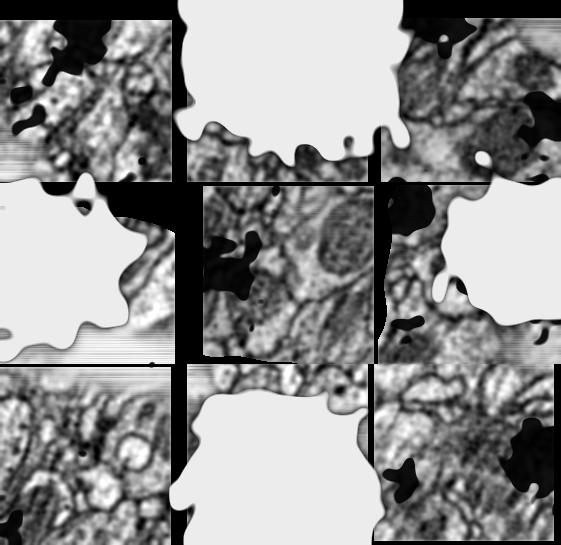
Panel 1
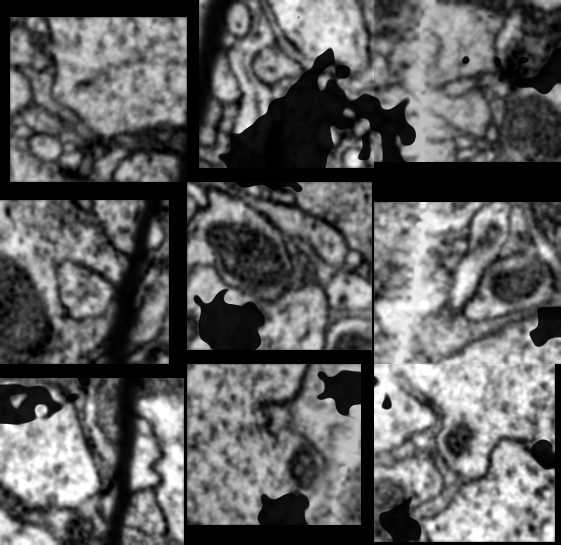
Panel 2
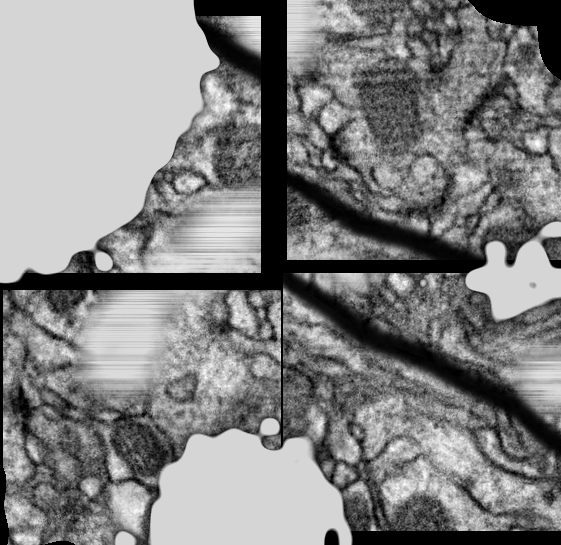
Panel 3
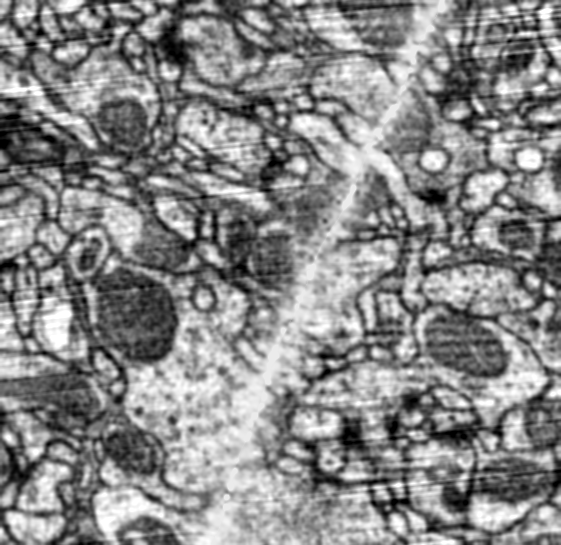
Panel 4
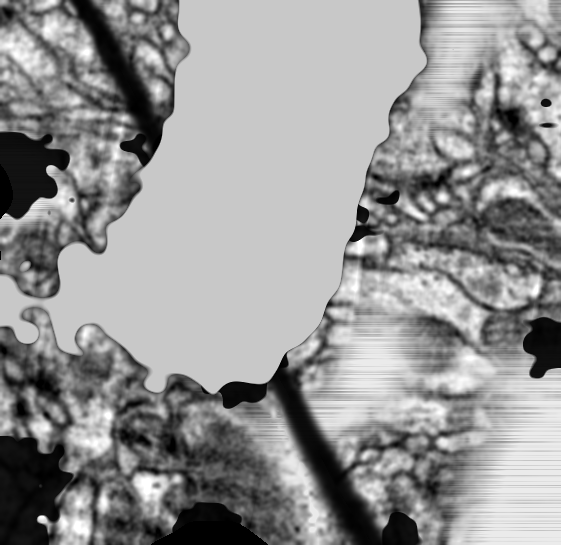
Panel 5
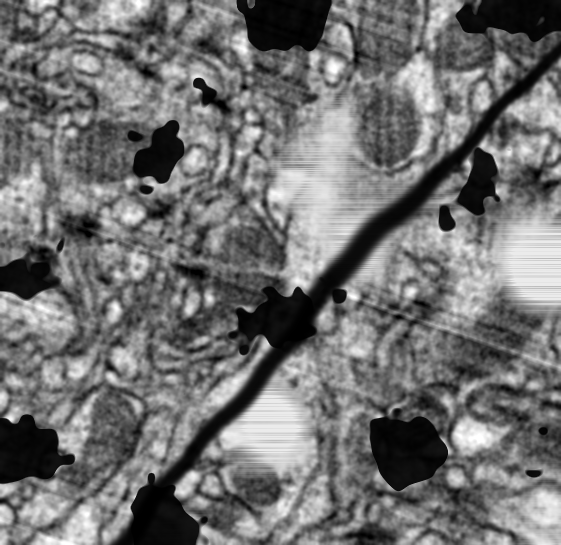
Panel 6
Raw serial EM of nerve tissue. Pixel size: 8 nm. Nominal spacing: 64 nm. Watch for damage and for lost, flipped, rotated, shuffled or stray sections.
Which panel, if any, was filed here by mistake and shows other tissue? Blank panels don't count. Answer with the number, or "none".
2

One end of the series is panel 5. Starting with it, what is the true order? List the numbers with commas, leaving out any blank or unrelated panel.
5, 6, 3, 1, 4

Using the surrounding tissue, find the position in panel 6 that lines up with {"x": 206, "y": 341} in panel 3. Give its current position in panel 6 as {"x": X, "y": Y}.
{"x": 321, "y": 346}

